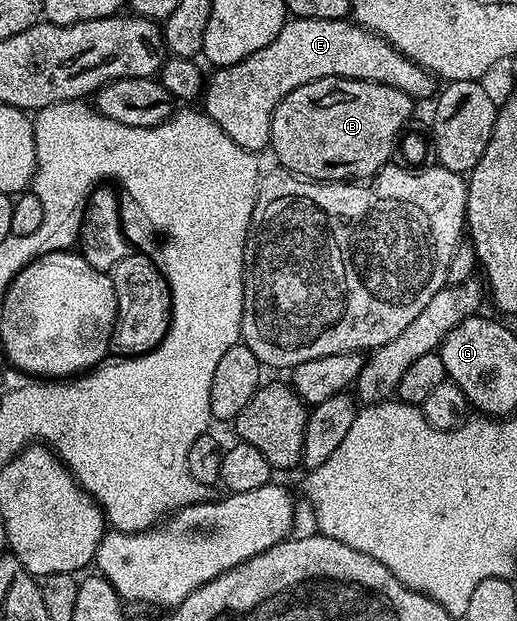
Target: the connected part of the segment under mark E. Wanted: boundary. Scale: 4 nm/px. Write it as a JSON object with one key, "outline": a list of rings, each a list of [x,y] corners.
{"outline":[[[287,19],[280,34],[276,34],[276,38],[272,38],[272,42],[264,46],[264,50],[256,50],[256,54],[244,58],[239,64],[231,64],[228,68],[218,68],[215,73],[211,80],[209,77],[204,88],[204,101],[206,100],[204,111],[206,115],[214,119],[216,126],[220,126],[220,130],[224,130],[224,134],[228,134],[228,138],[232,138],[232,142],[236,142],[247,152],[255,154],[261,153],[261,148],[265,149],[270,143],[270,119],[276,106],[288,94],[292,94],[292,90],[308,82],[316,82],[320,78],[329,76],[343,76],[349,80],[371,80],[377,84],[392,86],[396,90],[404,90],[404,94],[408,94],[415,102],[422,102],[426,99],[429,101],[436,92],[436,87],[434,88],[436,80],[431,73],[421,68],[416,62],[409,60],[400,50],[392,47],[383,36],[377,36],[361,24],[351,22],[349,19]]]}

